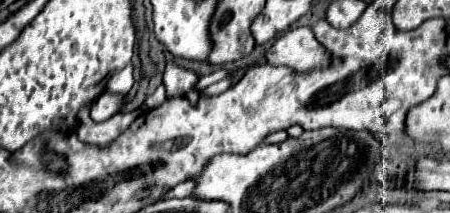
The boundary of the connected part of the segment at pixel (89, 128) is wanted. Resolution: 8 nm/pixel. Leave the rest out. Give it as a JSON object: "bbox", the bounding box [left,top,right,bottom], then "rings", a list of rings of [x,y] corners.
{"bbox":[77,106,137,148],"rings":[[[85,106],[79,114],[79,128],[77,128],[77,136],[81,138],[81,142],[87,142],[91,146],[99,146],[105,148],[109,144],[113,144],[113,140],[123,134],[133,120],[137,118],[137,112],[119,112],[115,116],[111,116],[109,120],[97,124],[89,118],[89,106]]]}

